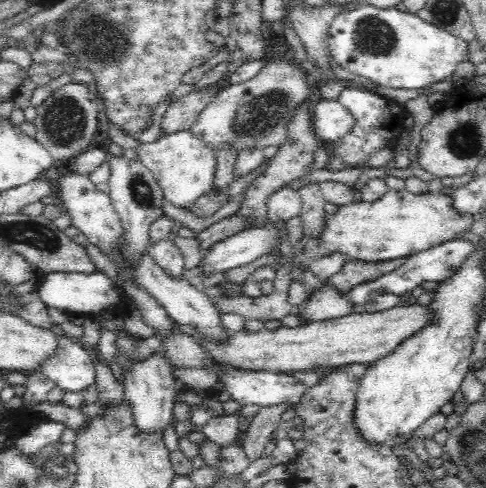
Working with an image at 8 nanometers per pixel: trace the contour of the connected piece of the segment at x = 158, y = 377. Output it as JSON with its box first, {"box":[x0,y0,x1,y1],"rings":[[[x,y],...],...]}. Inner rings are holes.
{"box":[122,354,179,435],"rings":[[[156,354],[144,362],[136,362],[128,372],[122,372],[125,390],[125,404],[132,411],[134,427],[144,435],[163,435],[173,419],[173,404],[179,386],[165,363],[164,355]]]}

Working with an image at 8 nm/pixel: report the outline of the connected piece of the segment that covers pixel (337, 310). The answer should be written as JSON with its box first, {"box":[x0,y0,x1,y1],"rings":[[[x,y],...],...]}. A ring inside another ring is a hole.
{"box":[294,284,353,322],"rings":[[[328,284],[322,290],[309,290],[305,299],[294,313],[303,321],[312,322],[343,317],[352,313],[353,306],[345,299],[346,295],[336,293]]]}

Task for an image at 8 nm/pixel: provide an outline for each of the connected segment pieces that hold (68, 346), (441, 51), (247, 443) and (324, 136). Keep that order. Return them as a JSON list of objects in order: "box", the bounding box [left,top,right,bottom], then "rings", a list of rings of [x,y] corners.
[{"box":[38,336,96,392],"rings":[[[60,336],[56,356],[44,360],[38,370],[66,392],[82,392],[96,384],[94,360],[85,351],[81,341],[70,336]]]},{"box":[328,4,470,90],"rings":[[[368,4],[342,10],[332,20],[330,30],[328,30],[328,45],[330,45],[332,57],[346,72],[358,74],[380,86],[406,88],[406,90],[443,87],[456,70],[456,66],[469,60],[470,46],[468,43],[464,38],[426,22],[417,14],[402,12],[395,7],[378,8]]]},{"box":[242,404,292,462],"rings":[[[278,404],[278,406],[268,406],[260,408],[258,413],[250,418],[246,429],[246,437],[242,444],[242,449],[250,462],[260,460],[266,448],[268,438],[282,424],[281,414],[289,410],[292,406]]]},{"box":[311,98,352,143],"rings":[[[323,98],[316,102],[311,115],[311,129],[321,143],[340,140],[352,126],[352,115],[336,100]]]}]

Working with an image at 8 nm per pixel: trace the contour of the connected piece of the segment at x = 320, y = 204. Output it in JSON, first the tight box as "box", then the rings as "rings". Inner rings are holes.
{"box":[297,182,329,232],"rings":[[[308,182],[308,184],[302,184],[297,192],[303,203],[300,214],[303,232],[319,231],[324,226],[324,216],[329,209],[323,198],[319,183]]]}

